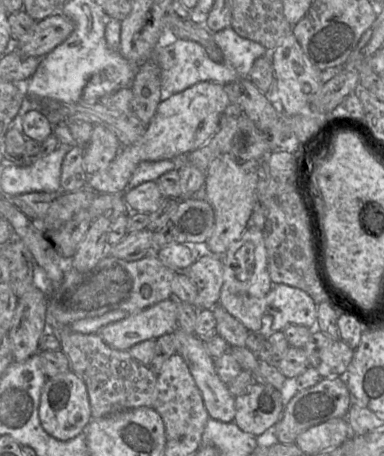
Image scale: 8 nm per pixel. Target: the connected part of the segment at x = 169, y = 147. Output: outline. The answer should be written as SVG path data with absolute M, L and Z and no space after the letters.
M210 81L199 82L182 92L164 96L143 136L134 144L120 149L104 170L87 175L87 187L101 193L123 193L141 162L183 158L205 145L218 131L228 105L225 86Z

